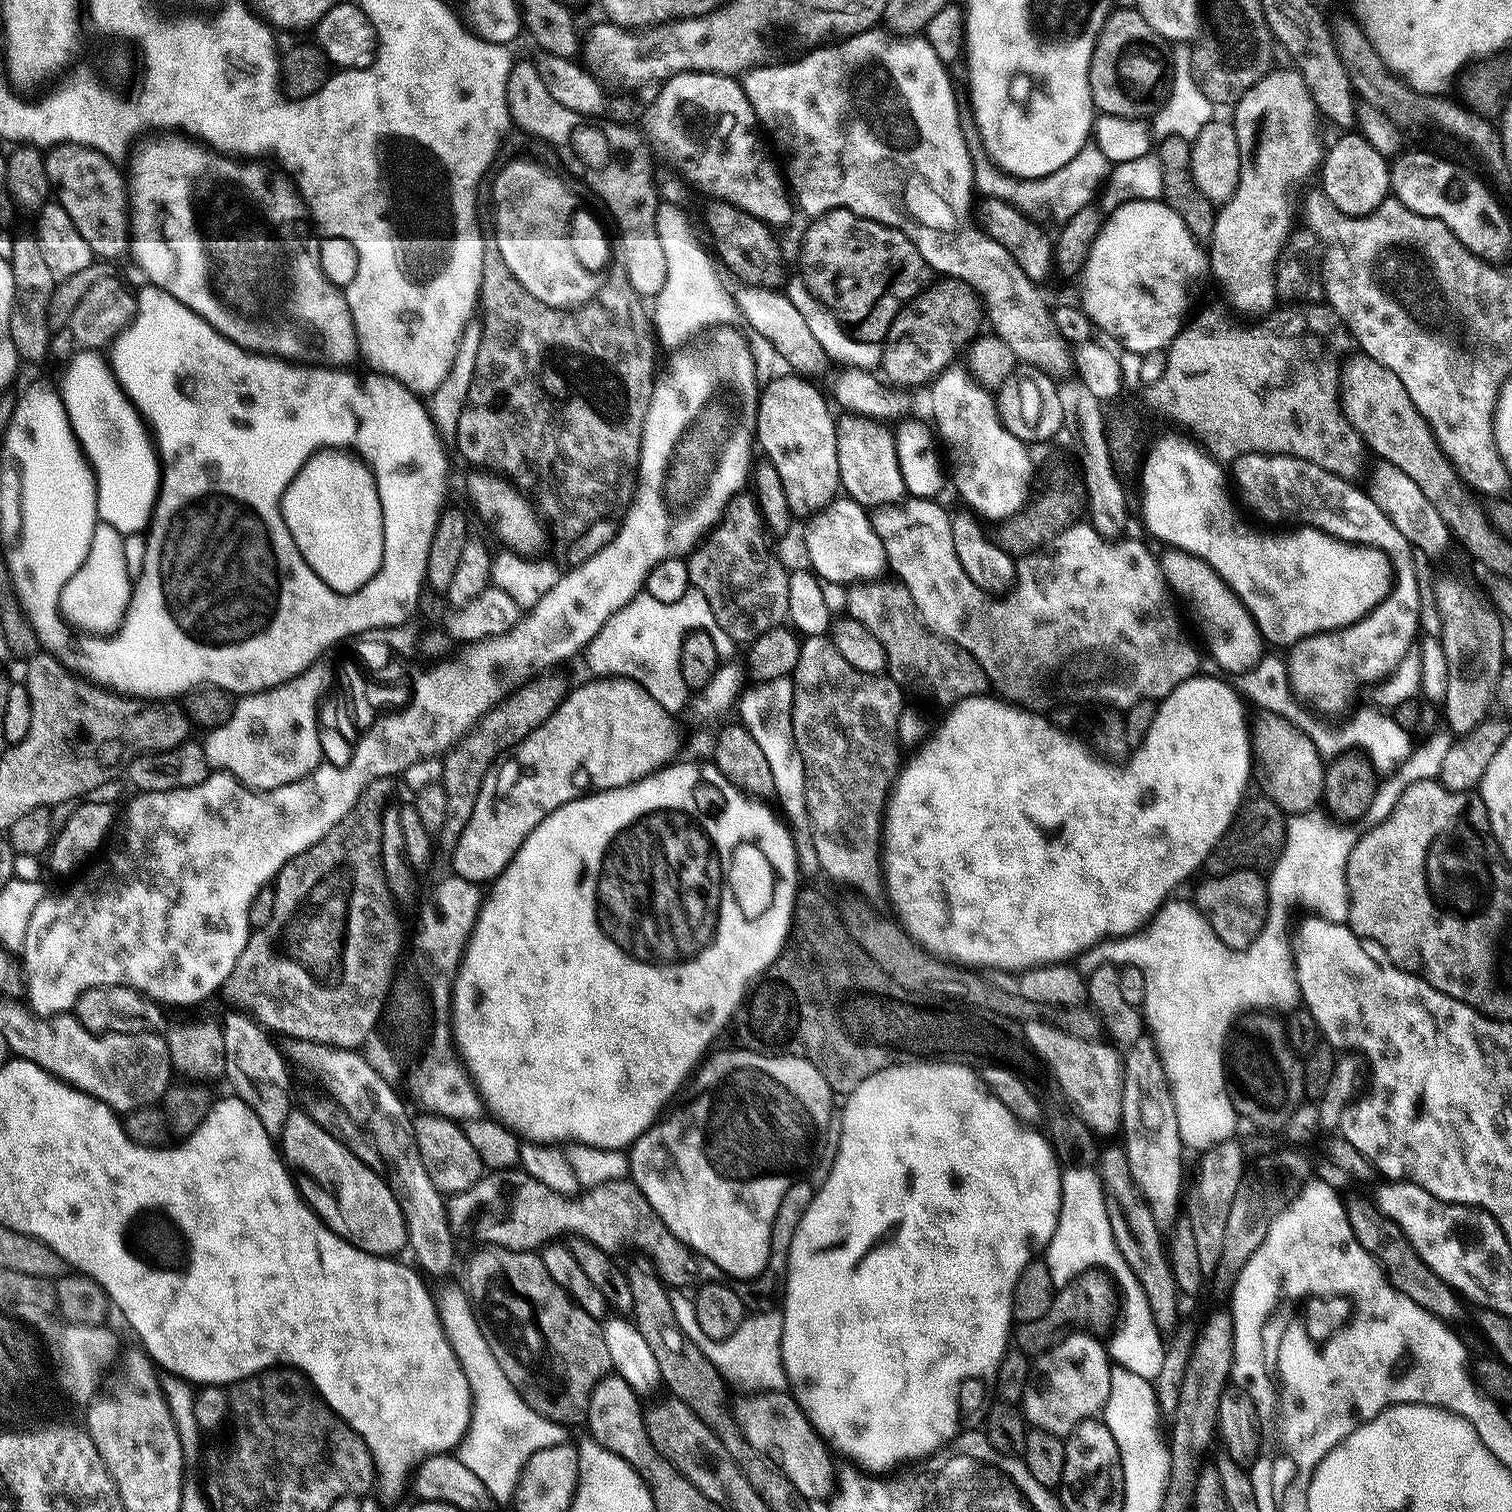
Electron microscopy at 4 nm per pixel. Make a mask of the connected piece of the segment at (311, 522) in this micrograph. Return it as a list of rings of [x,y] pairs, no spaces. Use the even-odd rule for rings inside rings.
[[[315,456],[314,466],[305,466],[292,480],[284,480],[288,492],[298,490],[296,520],[288,516],[288,504],[282,502],[276,508],[276,528],[284,528],[284,540],[292,538],[292,552],[300,552],[300,568],[308,568],[337,598],[351,598],[364,588],[364,576],[372,576],[372,564],[380,560],[380,512],[372,508],[374,480],[368,480],[364,468],[348,464],[348,456]]]

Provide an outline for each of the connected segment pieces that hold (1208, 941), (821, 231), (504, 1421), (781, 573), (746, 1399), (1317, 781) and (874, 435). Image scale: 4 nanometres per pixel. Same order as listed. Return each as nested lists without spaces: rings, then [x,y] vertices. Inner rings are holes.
[[[1177,898],[1169,899],[1167,902],[1160,905],[1156,915],[1148,921],[1147,925],[1127,936],[1118,936],[1115,938],[1105,938],[1099,944],[1089,948],[1086,952],[1081,952],[1078,957],[1078,964],[1081,969],[1088,970],[1097,968],[1100,964],[1114,964],[1123,966],[1129,964],[1138,970],[1142,970],[1142,974],[1146,978],[1146,998],[1142,1005],[1142,1015],[1146,1021],[1147,1031],[1150,1033],[1153,1040],[1156,1042],[1156,1048],[1160,1051],[1160,1061],[1164,1067],[1164,1073],[1168,1079],[1168,1085],[1172,1088],[1172,1097],[1174,1098],[1174,1106],[1178,1114],[1178,1134],[1180,1141],[1183,1142],[1185,1149],[1196,1151],[1196,1154],[1203,1153],[1205,1150],[1210,1149],[1215,1144],[1220,1144],[1223,1140],[1229,1140],[1233,1137],[1232,1131],[1235,1130],[1236,1124],[1238,1125],[1238,1117],[1234,1106],[1228,1097],[1228,1084],[1224,1080],[1226,1071],[1226,1059],[1224,1060],[1224,1035],[1228,1032],[1228,1027],[1234,1024],[1234,1015],[1232,1014],[1232,1006],[1224,1006],[1226,994],[1224,994],[1224,952],[1222,952],[1222,966],[1220,966],[1220,954],[1218,950],[1223,946],[1223,942],[1212,933],[1212,928],[1207,922],[1204,921],[1204,916],[1200,913],[1191,903],[1188,904],[1184,900],[1176,900]]]
[[[834,208],[809,224],[812,225],[809,226],[808,233],[804,236],[804,245],[800,248],[803,287],[811,296],[817,296],[820,303],[830,309],[845,326],[860,324],[871,316],[876,320],[890,322],[903,305],[915,299],[925,291],[926,286],[933,283],[931,266],[924,263],[914,242],[910,242],[910,238],[906,238],[906,234],[896,228],[880,224],[877,220],[867,220],[865,216],[856,216],[845,208]],[[887,292],[889,300],[880,300]]]
[[[467,1291],[454,1293],[452,1300],[441,1299],[438,1311],[444,1333],[472,1391],[472,1421],[468,1423],[468,1432],[459,1445],[459,1458],[470,1466],[474,1474],[478,1474],[485,1493],[491,1499],[493,1496],[498,1503],[511,1505],[516,1484],[520,1481],[520,1471],[526,1462],[538,1450],[561,1443],[565,1439],[565,1425],[556,1424],[538,1414],[517,1394],[506,1374],[502,1374],[502,1366],[498,1366],[498,1358],[494,1358],[494,1350],[490,1350],[490,1339],[476,1321]]]
[[[747,495],[732,497],[719,523],[703,542],[697,543],[686,560],[689,585],[706,598],[718,628],[734,642],[748,642],[766,630],[781,627],[788,615],[789,569],[784,569],[779,558],[764,545],[760,508],[755,495]],[[704,576],[716,580],[704,580]]]
[[[787,1391],[770,1392],[763,1394],[752,1394],[756,1396],[740,1396],[736,1400],[736,1405],[731,1405],[730,1411],[733,1419],[736,1420],[736,1427],[754,1446],[756,1452],[762,1453],[775,1468],[780,1471],[793,1486],[797,1493],[800,1492],[808,1500],[820,1500],[832,1488],[832,1460],[828,1457],[830,1448],[822,1439],[819,1432],[813,1428],[804,1411],[800,1409],[800,1403],[796,1397]]]
[[[1267,710],[1261,713],[1256,725],[1250,728],[1255,783],[1257,780],[1261,790],[1269,796],[1267,799],[1285,814],[1313,811],[1324,794],[1325,757],[1317,753],[1308,735],[1295,728],[1285,716]]]
[[[844,414],[836,420],[836,449],[840,486],[847,499],[858,502],[865,510],[886,508],[905,499],[904,483],[898,466],[896,438],[887,423],[870,416]]]

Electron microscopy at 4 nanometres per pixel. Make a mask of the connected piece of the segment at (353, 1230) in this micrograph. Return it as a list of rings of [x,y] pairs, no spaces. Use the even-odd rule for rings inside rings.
[[[304,1110],[289,1112],[278,1137],[278,1148],[283,1159],[308,1179],[299,1181],[298,1184],[308,1207],[328,1225],[335,1236],[341,1236],[346,1242],[372,1256],[399,1257],[401,1255],[399,1252],[402,1250],[404,1252],[408,1248],[408,1227],[399,1199],[391,1183],[387,1179],[383,1180],[374,1169],[367,1168],[346,1145],[344,1140],[335,1140],[325,1128],[315,1124]]]

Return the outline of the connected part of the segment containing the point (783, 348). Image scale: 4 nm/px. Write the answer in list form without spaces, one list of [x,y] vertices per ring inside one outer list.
[[[740,286],[736,292],[736,308],[744,315],[744,320],[789,364],[789,369],[802,372],[816,362],[816,356],[824,352],[818,346],[818,338],[810,334],[810,326],[806,326],[806,318],[802,318],[799,303],[788,296],[783,296],[776,288],[758,288]]]

